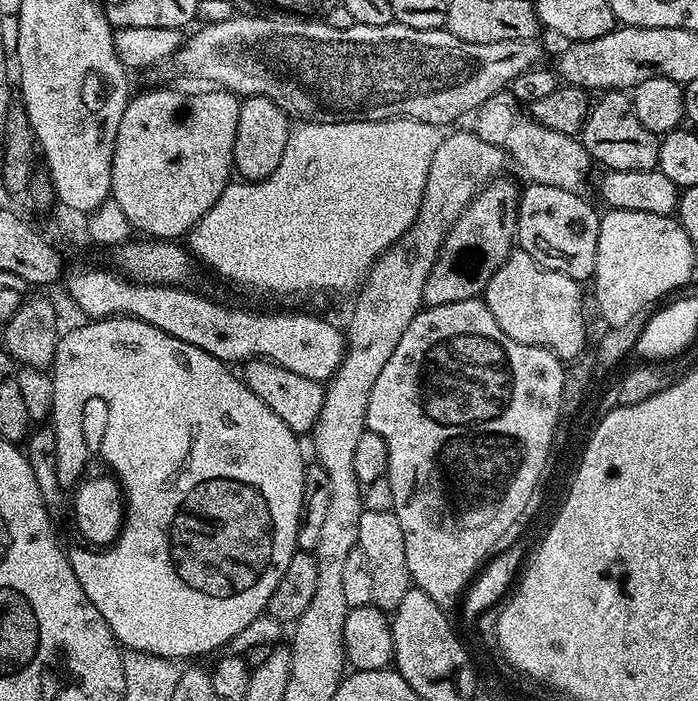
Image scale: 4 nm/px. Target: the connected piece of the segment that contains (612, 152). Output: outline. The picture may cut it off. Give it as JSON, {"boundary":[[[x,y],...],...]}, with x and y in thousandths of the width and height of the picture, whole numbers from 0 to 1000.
{"boundary":[[[871,128],[864,133],[860,144],[850,147],[842,157],[842,167],[837,170],[837,180],[828,190],[828,198],[837,213],[855,235],[871,243],[936,243],[943,231],[946,200],[941,190],[926,185],[920,174],[914,174],[914,163],[905,155],[905,138],[894,128]]]}

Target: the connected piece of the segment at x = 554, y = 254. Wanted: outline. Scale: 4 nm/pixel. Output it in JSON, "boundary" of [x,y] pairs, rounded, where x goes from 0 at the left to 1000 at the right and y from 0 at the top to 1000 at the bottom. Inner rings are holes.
{"boundary":[[[758,261],[745,275],[742,300],[739,301],[739,341],[744,358],[759,362],[765,374],[777,381],[794,385],[799,391],[811,391],[827,402],[847,401],[854,392],[857,374],[857,328],[860,327],[858,301],[852,302],[831,274],[805,271],[799,265]]]}

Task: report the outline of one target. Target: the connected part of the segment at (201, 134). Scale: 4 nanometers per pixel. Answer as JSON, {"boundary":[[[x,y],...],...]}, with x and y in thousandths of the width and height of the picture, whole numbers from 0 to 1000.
{"boundary":[[[221,126],[196,137],[193,133],[175,163],[175,174],[169,174],[159,284],[175,297],[175,305],[181,305],[196,332],[219,342],[256,344],[268,338],[301,294],[312,288],[335,251],[332,215],[341,185],[344,143],[338,133],[319,128],[268,130]]]}

